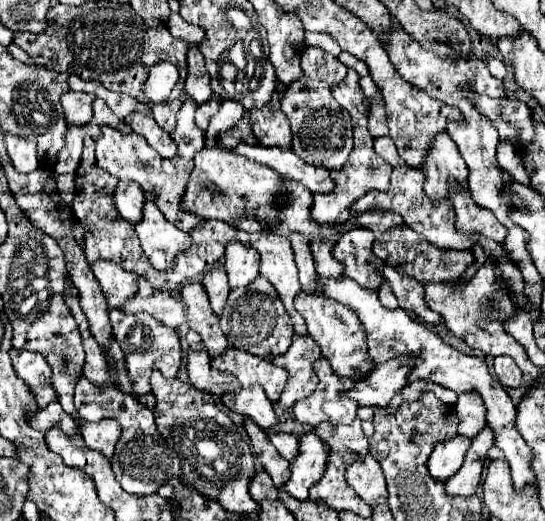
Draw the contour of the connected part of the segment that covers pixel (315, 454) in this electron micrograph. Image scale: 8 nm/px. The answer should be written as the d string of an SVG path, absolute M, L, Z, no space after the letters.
M307 431L299 443L299 455L291 461L291 477L283 485L295 499L305 501L311 485L315 485L327 467L327 443L321 443L317 433Z

